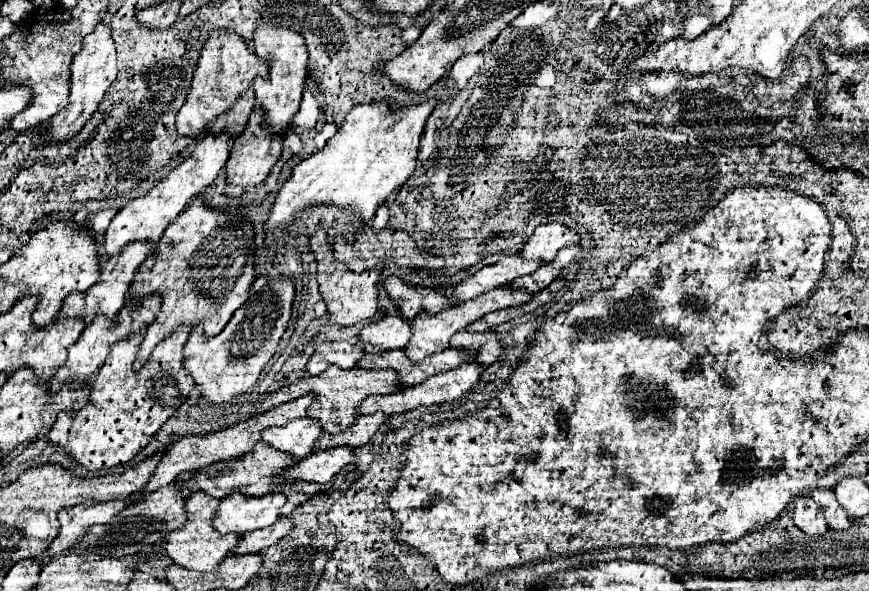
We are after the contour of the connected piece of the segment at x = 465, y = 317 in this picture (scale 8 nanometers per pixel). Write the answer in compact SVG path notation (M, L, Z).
M502 286L502 288L494 288L482 296L476 296L472 300L466 300L458 306L450 306L438 314L428 314L428 312L420 312L414 320L412 320L412 338L408 340L408 344L404 346L404 352L406 352L406 358L414 360L414 362L420 362L424 360L426 356L434 354L434 352L442 352L444 348L448 348L448 342L450 338L458 332L458 330L464 330L468 324L476 322L478 318L482 318L484 314L488 312L496 312L500 308L510 308L510 306L520 306L524 302L528 302L532 298L532 294L528 292L518 292L518 290L512 290L508 286Z

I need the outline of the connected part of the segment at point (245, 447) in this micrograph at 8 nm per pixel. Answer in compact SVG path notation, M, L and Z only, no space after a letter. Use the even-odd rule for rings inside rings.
M308 394L308 396L302 396L298 400L292 400L292 402L286 402L282 406L276 406L260 416L254 416L254 418L248 418L244 422L238 422L230 428L224 428L220 432L214 432L214 434L206 434L206 436L184 436L184 438L178 438L164 454L164 458L160 460L160 464L156 466L156 472L154 476L150 478L150 482L146 484L144 492L154 492L170 482L176 480L176 476L184 470L196 470L196 468L202 468L202 466L208 466L208 464L214 464L214 462L220 462L220 460L228 460L232 456L242 456L246 452L250 452L250 448L254 448L254 444L262 438L262 432L270 426L284 426L288 424L290 420L294 418L302 418L306 414L306 408L308 404L312 402L314 398Z

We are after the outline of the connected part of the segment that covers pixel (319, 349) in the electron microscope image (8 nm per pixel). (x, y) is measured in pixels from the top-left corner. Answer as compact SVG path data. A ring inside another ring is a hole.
M322 342L316 346L312 358L306 364L306 372L316 376L324 372L330 364L338 364L340 368L354 368L358 360L364 356L362 344L350 342Z

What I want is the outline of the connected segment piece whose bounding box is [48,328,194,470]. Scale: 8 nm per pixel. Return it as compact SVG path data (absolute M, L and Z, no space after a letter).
M178 328L178 332L172 332L154 348L150 360L138 372L134 372L132 364L142 342L142 332L138 332L138 336L130 336L130 340L120 340L110 350L106 364L94 378L88 404L78 412L58 414L58 420L48 434L50 444L72 454L84 470L106 470L130 462L176 412L174 406L180 408L194 388L194 380L190 380L184 370L182 358L182 348L188 336L190 328Z

